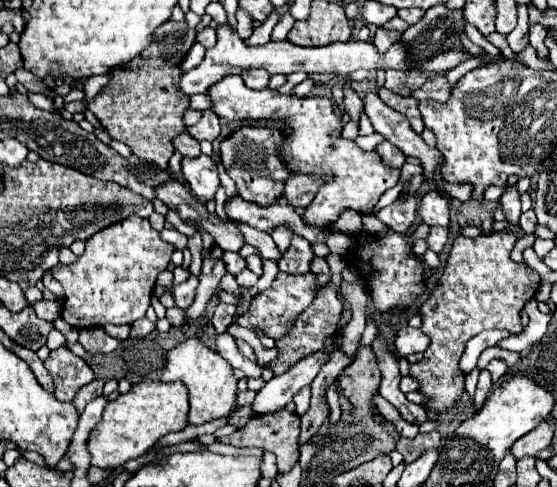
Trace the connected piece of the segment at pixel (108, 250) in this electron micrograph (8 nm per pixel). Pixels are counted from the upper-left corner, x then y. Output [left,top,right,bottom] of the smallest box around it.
[53,218,175,330]

